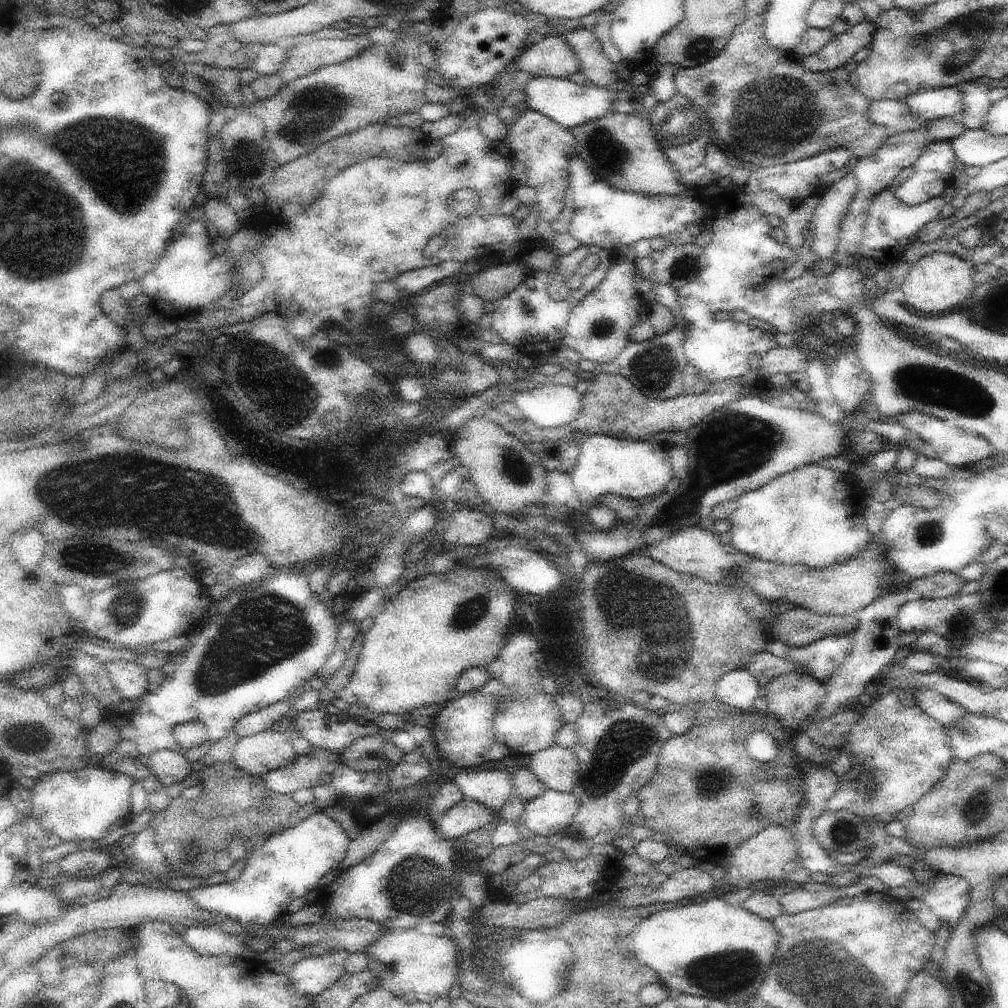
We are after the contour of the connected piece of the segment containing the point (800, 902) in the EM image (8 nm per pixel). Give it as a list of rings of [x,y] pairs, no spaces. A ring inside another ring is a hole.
[[[798,889],[779,897],[782,908],[791,915],[824,908],[824,906],[830,906],[830,904],[843,902],[845,899],[846,894],[842,890],[806,891]]]

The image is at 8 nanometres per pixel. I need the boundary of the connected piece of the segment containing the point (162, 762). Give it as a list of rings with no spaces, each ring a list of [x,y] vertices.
[[[160,749],[144,761],[165,787],[181,783],[193,771],[191,761],[179,752]]]

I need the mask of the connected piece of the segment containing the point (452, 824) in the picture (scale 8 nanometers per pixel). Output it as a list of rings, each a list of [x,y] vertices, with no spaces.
[[[464,797],[464,800],[448,809],[448,812],[444,812],[442,820],[434,825],[445,839],[460,841],[461,837],[490,824],[493,820],[498,819],[492,810],[488,810],[476,800]]]

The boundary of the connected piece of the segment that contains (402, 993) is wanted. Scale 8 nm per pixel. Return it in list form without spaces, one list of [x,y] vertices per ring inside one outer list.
[[[421,928],[405,931],[385,931],[374,944],[366,948],[369,969],[380,982],[380,987],[403,998],[408,1004],[416,1001],[432,1004],[449,996],[449,990],[458,983],[458,944],[448,936],[430,934]]]

